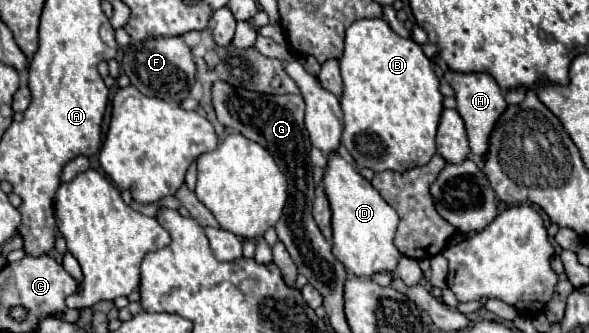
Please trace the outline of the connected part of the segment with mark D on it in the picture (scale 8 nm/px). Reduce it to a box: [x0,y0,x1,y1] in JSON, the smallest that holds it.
[323,153,401,279]

